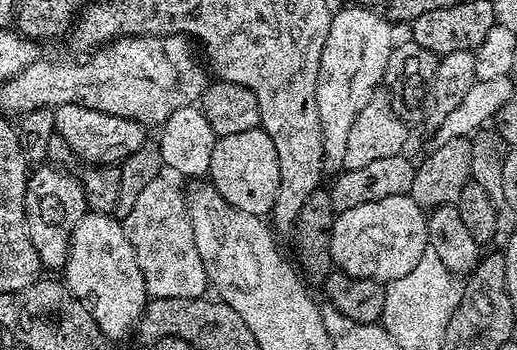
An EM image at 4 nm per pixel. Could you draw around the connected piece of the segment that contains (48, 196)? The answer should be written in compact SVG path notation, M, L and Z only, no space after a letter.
M39 165L28 174L25 221L29 229L29 241L33 241L33 249L37 249L37 257L44 268L66 268L71 234L86 214L88 209L85 193L70 171L64 171L61 167Z

